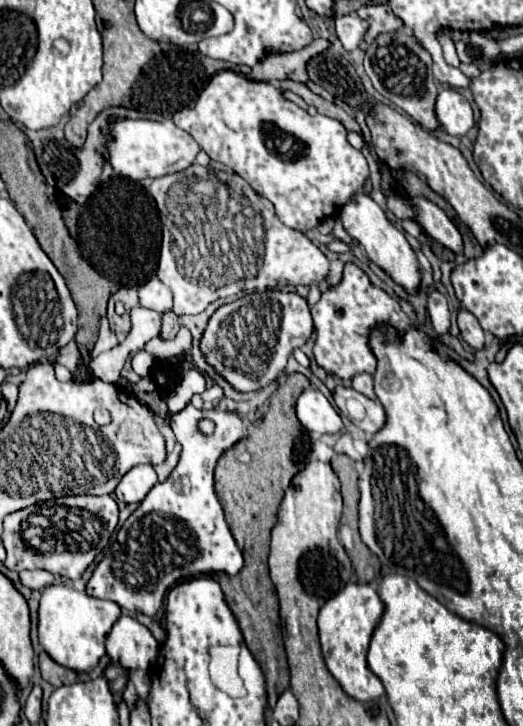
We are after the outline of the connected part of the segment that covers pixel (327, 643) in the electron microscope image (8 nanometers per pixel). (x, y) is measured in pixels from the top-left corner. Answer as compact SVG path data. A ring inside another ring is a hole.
M349 583L337 597L329 599L329 603L321 607L317 617L321 649L329 673L337 679L337 683L343 687L343 691L349 697L361 703L379 699L385 693L383 683L367 667L367 647L381 619L381 613L383 613L383 603L371 585Z

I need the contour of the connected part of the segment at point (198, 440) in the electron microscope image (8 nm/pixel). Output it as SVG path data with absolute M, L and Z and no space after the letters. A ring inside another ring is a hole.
M187 403L185 409L171 413L169 419L177 441L183 445L179 463L167 481L157 483L137 511L131 513L117 533L109 555L95 567L93 577L87 583L87 593L91 597L115 601L131 613L143 613L149 617L159 611L165 593L175 583L211 571L237 575L243 567L241 549L225 523L221 503L213 489L213 469L217 459L245 437L243 417L235 411L195 409ZM203 417L215 421L213 435L199 433L197 421Z

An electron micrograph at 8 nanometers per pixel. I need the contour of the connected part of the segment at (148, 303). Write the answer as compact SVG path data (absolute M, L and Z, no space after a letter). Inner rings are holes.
M153 277L143 287L139 287L139 303L157 313L169 313L173 299L171 299L171 291L157 277Z

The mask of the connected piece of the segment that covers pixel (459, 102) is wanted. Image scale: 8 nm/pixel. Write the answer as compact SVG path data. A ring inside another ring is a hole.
M441 89L435 101L435 115L441 129L449 135L463 137L473 127L471 103L455 89Z

